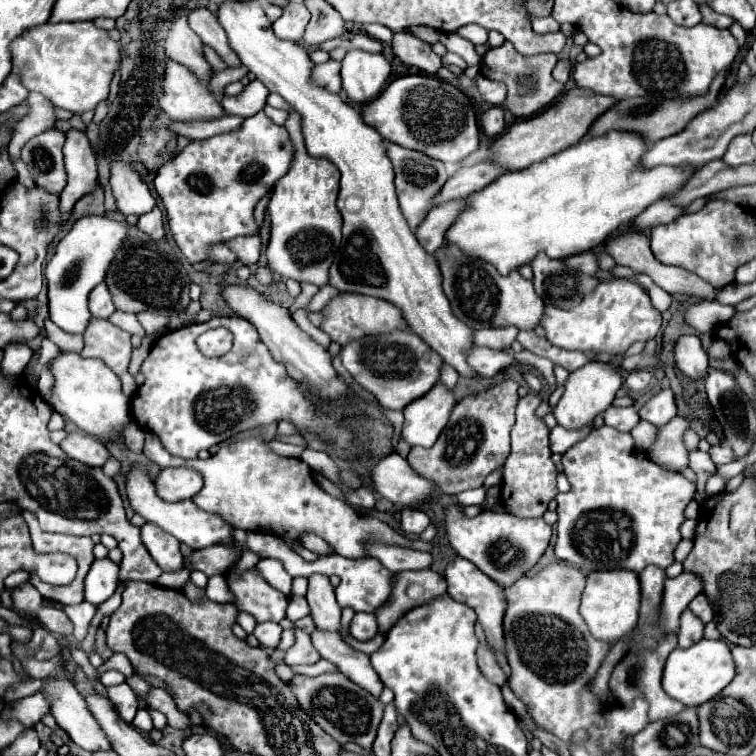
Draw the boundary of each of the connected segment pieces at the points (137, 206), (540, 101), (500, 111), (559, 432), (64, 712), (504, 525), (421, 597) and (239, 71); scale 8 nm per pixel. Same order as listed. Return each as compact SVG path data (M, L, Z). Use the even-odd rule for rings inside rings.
M114 160L110 164L110 174L110 186L116 198L116 206L122 214L140 216L154 208L156 200L134 168L130 168L126 162Z
M504 42L498 48L490 48L480 64L480 72L490 80L502 80L508 86L508 96L504 100L504 108L510 110L516 118L530 118L538 110L552 104L564 90L564 84L552 78L552 70L558 62L556 54L536 54L536 56L522 56L514 50L510 42Z
M492 106L482 114L482 130L488 136L498 136L504 132L504 128L506 128L506 122L504 122L504 108L502 106Z
M588 424L584 426L582 430L568 430L564 426L556 426L552 432L550 432L550 448L552 452L558 452L558 454L564 454L570 446L574 446L576 442L580 442L582 438L586 438L590 432L592 432L594 424Z
M50 680L40 688L50 702L50 714L56 718L56 724L68 732L68 736L84 750L98 752L110 750L110 742L102 734L98 722L88 712L84 698L78 694L70 680Z
M448 506L446 532L450 546L460 558L474 562L486 576L502 586L510 586L514 580L524 576L526 570L540 560L552 536L552 528L544 522L544 518L516 518L512 514L492 510L466 518L460 506Z
M434 570L398 572L390 600L376 612L380 632L386 634L402 618L402 614L442 594L446 594L446 580Z
M244 66L234 68L234 70L226 68L226 70L222 70L222 72L216 72L214 78L208 82L208 90L212 92L212 96L214 96L216 100L222 100L222 96L224 96L224 88L226 88L230 82L240 80L240 78L246 76L246 74L248 74L248 70L246 70Z

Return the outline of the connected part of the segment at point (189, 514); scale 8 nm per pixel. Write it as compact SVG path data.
M142 466L130 468L130 472L126 476L126 496L130 500L132 509L142 516L146 522L160 526L164 532L172 534L176 540L180 540L182 544L186 544L186 546L190 546L194 550L208 548L208 546L214 546L214 544L234 548L234 546L230 546L232 540L234 540L232 526L224 518L220 518L214 512L206 512L206 510L198 508L192 500L180 500L180 502L162 500L158 496L158 492L156 492L154 480L150 478L148 470L142 468Z

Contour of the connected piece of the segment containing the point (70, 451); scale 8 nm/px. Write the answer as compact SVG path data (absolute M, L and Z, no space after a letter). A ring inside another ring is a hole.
M70 432L62 442L60 448L74 460L84 462L88 466L102 466L108 458L108 450L96 438L90 438L80 432Z

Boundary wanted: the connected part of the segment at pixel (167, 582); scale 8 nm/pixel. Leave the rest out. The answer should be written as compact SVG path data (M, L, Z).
M182 568L182 570L176 570L176 572L162 572L160 578L156 580L156 584L162 586L162 588L182 590L184 584L188 582L188 578L190 578L190 572L186 568Z

